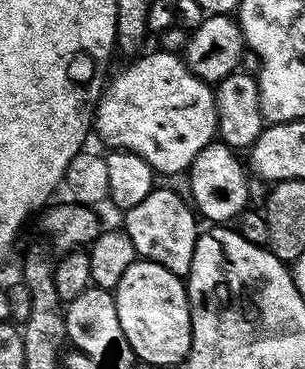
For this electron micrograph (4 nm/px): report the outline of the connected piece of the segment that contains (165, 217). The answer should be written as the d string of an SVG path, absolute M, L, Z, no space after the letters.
M154 189L150 196L146 196L146 200L134 204L134 208L130 208L123 218L122 229L130 236L141 259L162 264L170 272L181 276L190 272L196 247L198 218L189 203L184 202L172 191Z

